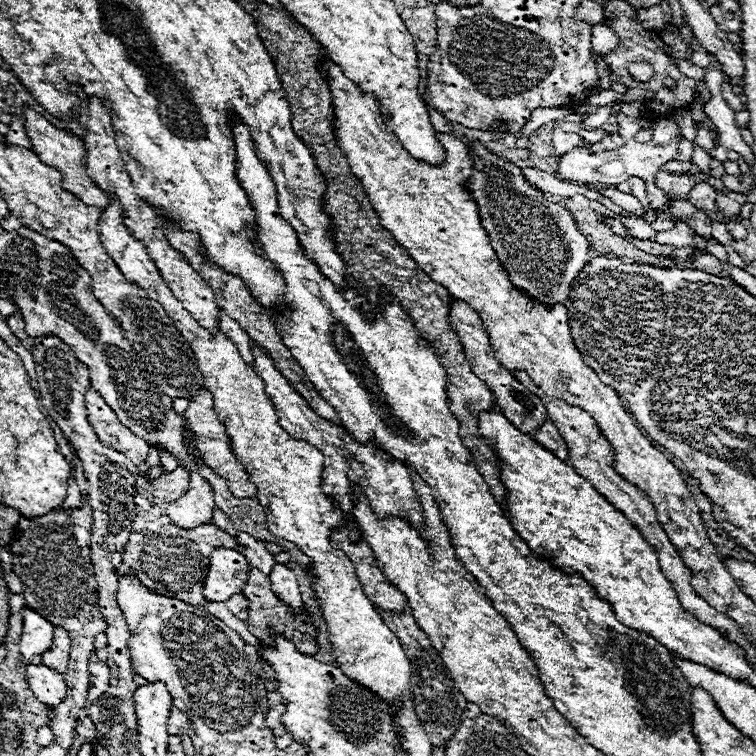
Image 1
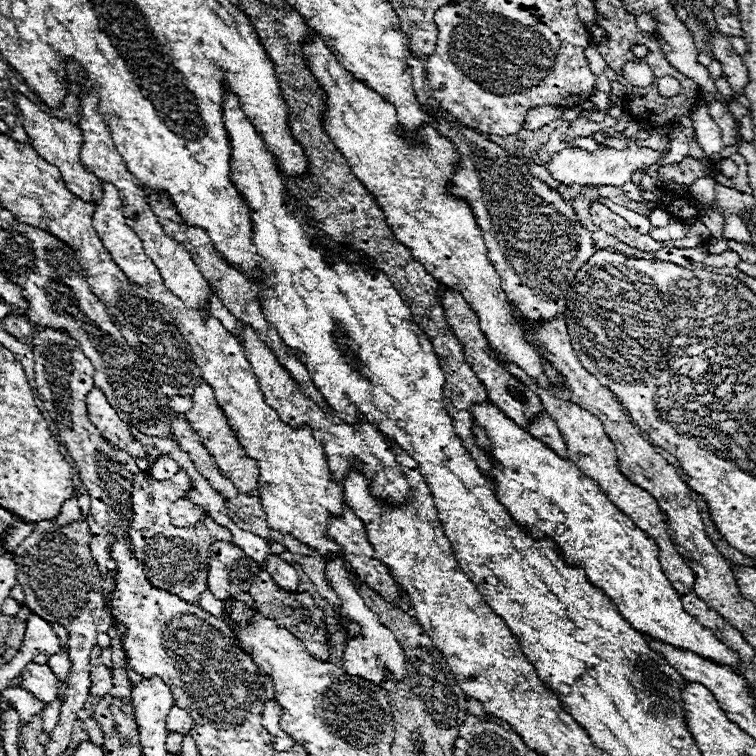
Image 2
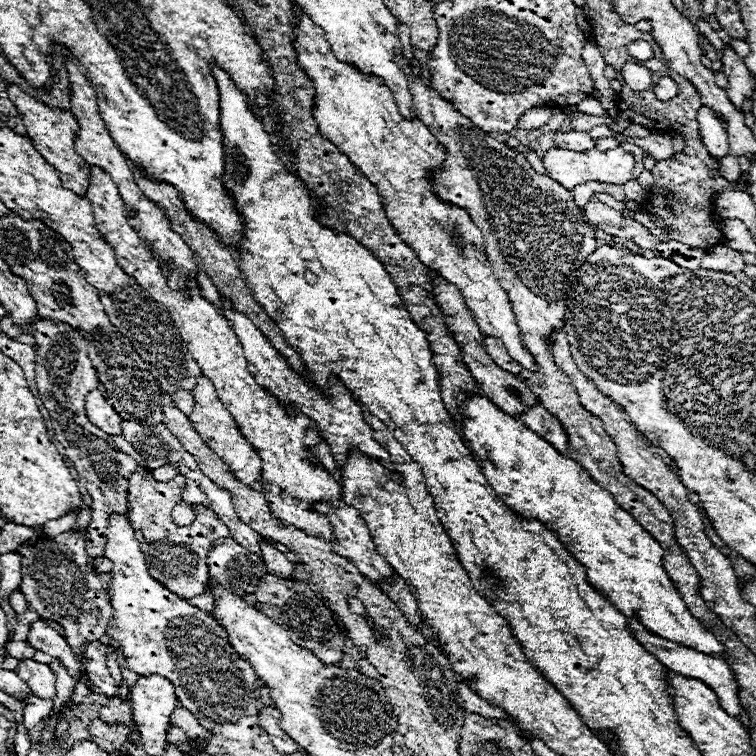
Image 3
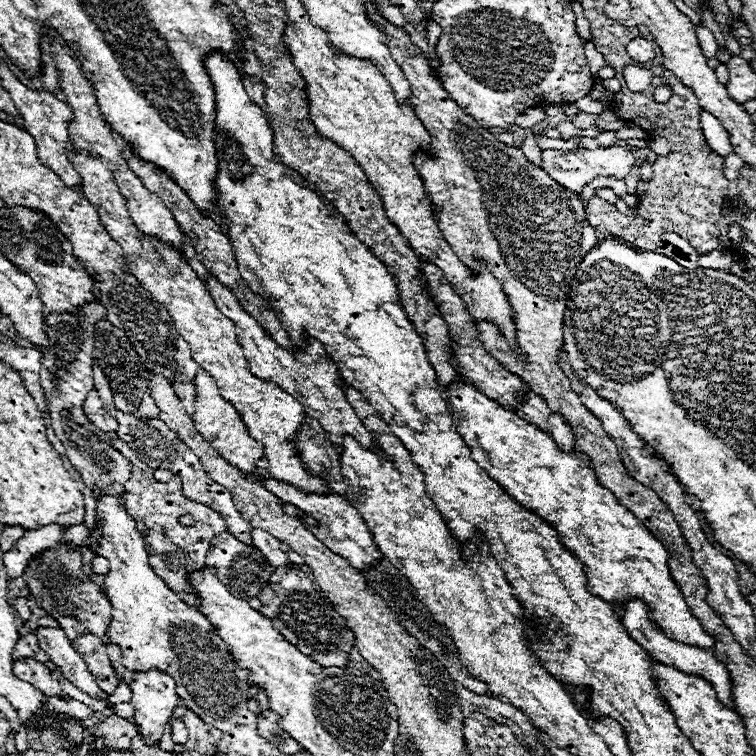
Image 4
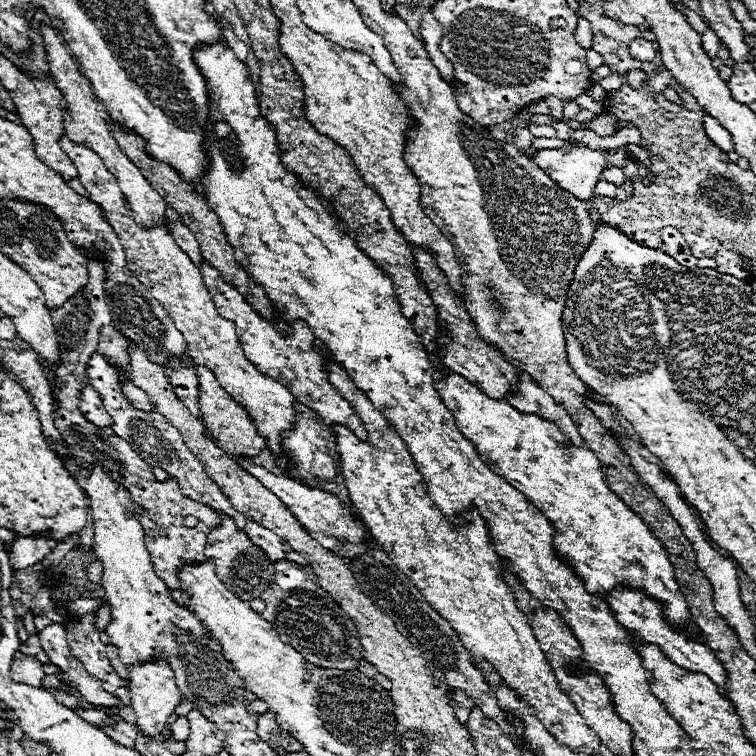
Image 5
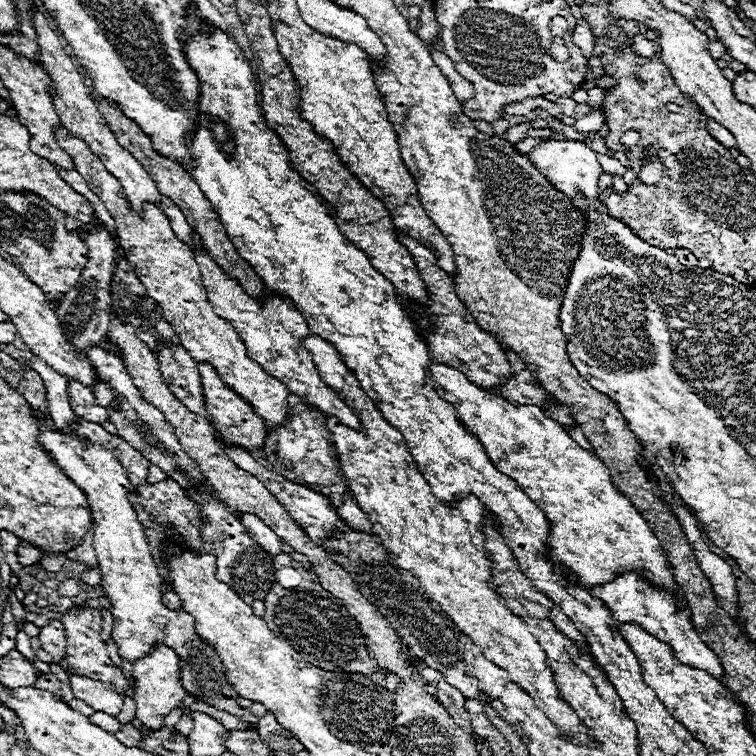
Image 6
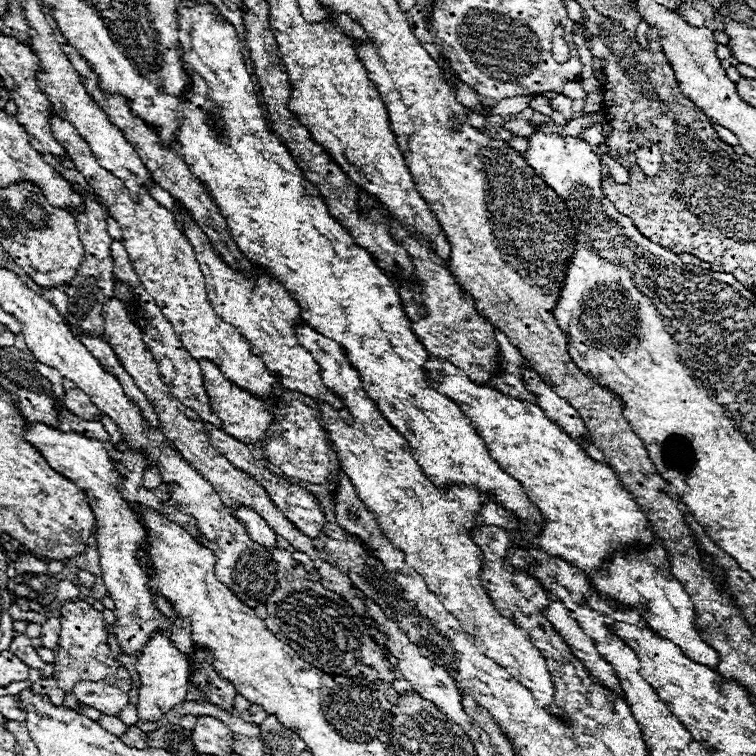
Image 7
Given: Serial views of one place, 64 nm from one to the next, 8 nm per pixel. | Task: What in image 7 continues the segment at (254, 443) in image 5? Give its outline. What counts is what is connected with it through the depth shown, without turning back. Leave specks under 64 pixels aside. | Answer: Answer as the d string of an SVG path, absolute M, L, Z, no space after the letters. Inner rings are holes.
M200 360L200 368L202 368L202 378L204 378L204 388L206 394L210 396L210 408L216 412L216 416L222 420L222 428L228 436L234 436L236 440L242 440L244 444L254 444L258 442L268 426L272 424L272 410L274 410L274 400L264 402L258 396L252 396L250 392L242 390L240 386L236 386L234 382L230 382L214 362L210 360Z

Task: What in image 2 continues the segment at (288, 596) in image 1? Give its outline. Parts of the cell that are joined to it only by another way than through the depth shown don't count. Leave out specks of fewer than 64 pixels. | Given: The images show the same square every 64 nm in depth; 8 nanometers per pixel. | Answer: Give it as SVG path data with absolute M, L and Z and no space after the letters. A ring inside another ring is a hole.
M270 554L266 560L266 570L270 572L270 576L276 580L276 584L288 592L298 592L298 574L296 570L282 560L278 554Z

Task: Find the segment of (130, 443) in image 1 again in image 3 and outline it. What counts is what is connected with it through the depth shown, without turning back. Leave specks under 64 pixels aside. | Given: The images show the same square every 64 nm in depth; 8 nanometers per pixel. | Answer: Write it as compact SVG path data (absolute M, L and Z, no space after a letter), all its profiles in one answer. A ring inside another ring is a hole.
M90 392L90 396L86 396L86 414L90 416L90 422L98 428L102 428L106 434L120 434L122 426L120 426L120 416L114 412L114 408L110 406L110 402L98 392Z

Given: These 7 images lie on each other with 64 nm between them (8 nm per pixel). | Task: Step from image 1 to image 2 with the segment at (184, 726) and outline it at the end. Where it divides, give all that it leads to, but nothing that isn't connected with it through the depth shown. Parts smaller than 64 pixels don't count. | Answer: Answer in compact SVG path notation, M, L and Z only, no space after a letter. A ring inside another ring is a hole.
M174 706L174 708L170 710L170 714L168 714L166 726L168 726L168 730L172 730L172 732L188 734L188 732L194 728L194 720L190 718L190 714L188 714L184 708Z

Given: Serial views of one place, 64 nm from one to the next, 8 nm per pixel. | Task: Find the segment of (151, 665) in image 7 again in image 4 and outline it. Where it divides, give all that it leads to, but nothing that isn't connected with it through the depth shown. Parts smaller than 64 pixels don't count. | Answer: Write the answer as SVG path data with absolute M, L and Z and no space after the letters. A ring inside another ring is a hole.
M148 670L134 672L134 680L130 684L134 706L134 722L146 744L158 744L164 726L170 722L174 708L180 704L180 696L176 694L176 682L168 672Z

